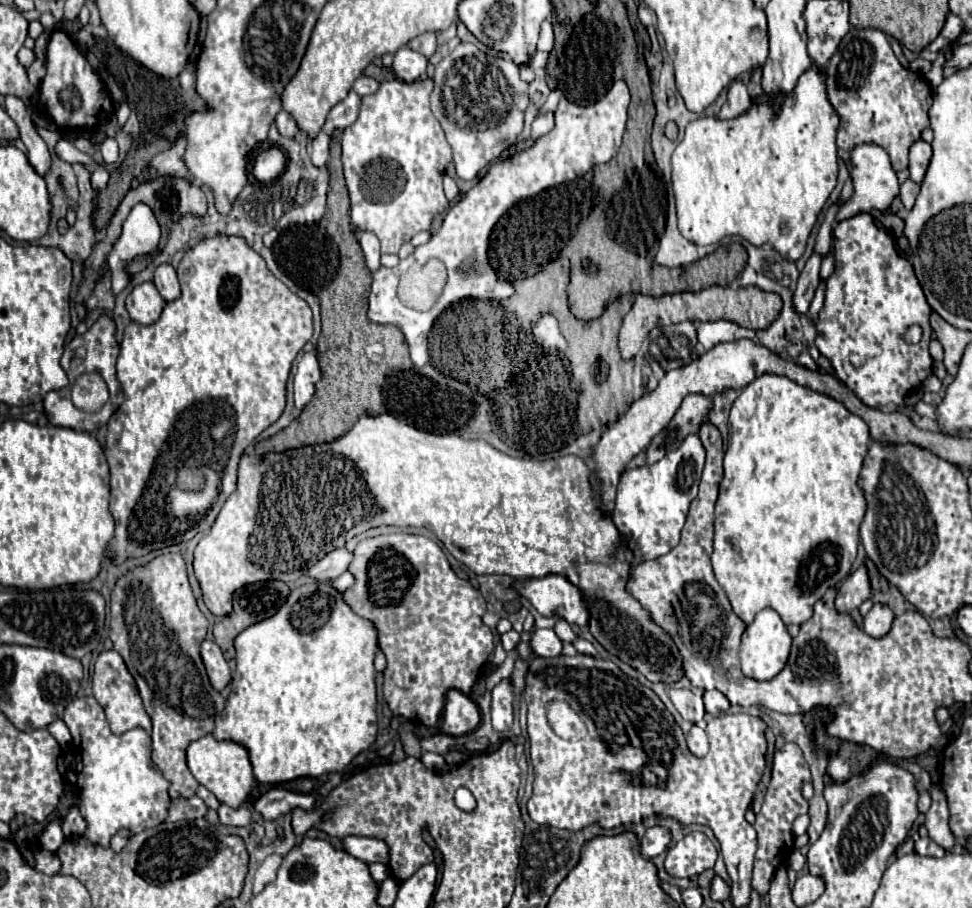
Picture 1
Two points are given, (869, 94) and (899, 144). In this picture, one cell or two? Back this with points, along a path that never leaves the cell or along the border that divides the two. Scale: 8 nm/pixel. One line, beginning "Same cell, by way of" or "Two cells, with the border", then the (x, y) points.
Same cell, by way of (884, 109), (895, 121), (897, 144)

